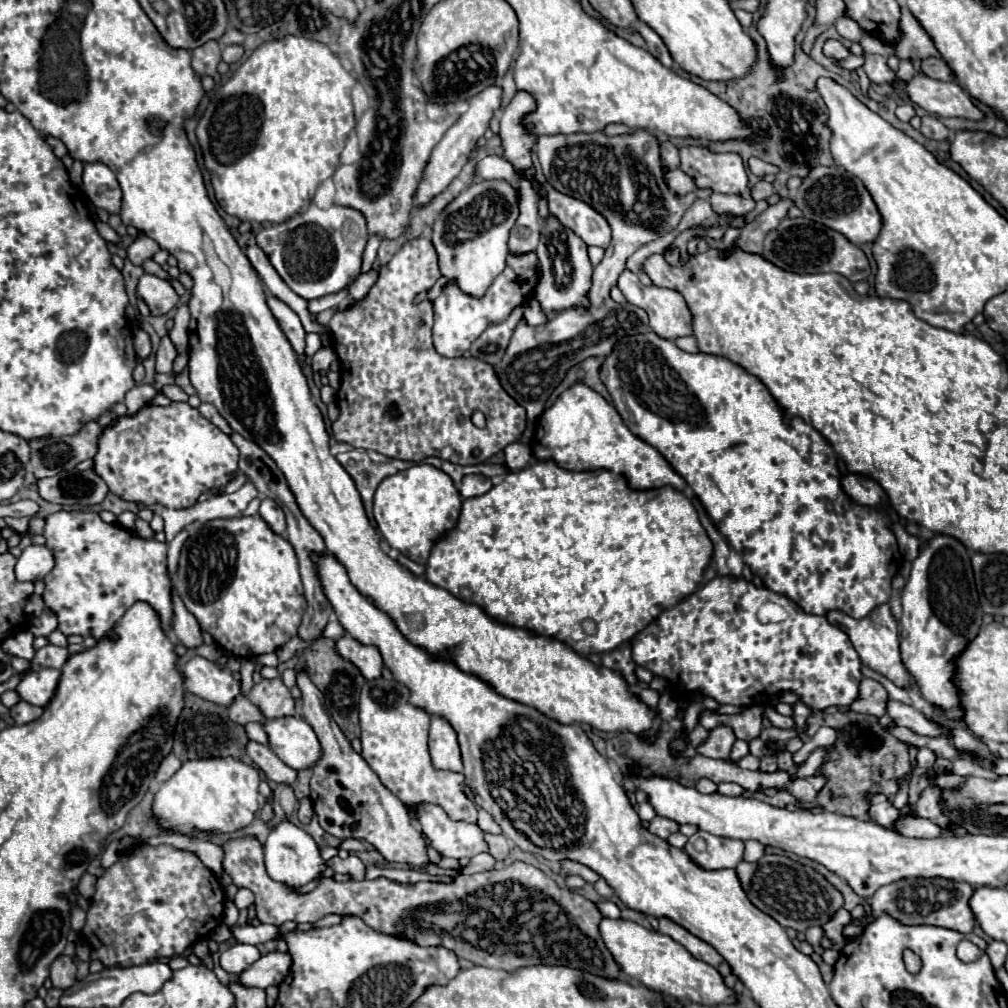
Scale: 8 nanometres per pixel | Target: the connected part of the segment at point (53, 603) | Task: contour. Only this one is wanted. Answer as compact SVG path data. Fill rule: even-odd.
M58 511L58 513L48 515L44 537L46 537L46 547L54 551L56 565L44 577L46 591L42 597L46 601L46 607L56 611L58 629L66 637L68 635L82 635L82 637L92 635L94 639L102 639L106 633L112 633L112 627L116 625L116 621L136 601L150 603L160 615L162 627L170 631L172 581L166 571L166 549L168 549L166 543L158 543L154 539L142 539L138 535L132 535L128 529L108 525L94 511Z

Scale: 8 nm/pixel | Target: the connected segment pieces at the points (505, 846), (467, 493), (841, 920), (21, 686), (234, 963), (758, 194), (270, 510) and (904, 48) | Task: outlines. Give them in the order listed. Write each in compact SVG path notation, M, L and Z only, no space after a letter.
M486 833L486 843L490 847L490 855L494 855L498 861L508 857L510 841L504 835L490 835L490 833Z
M466 475L460 483L460 495L464 499L468 497L476 497L476 495L484 495L488 489L492 487L492 479L484 477L484 475Z
M838 909L836 915L822 927L824 929L824 935L830 939L832 943L832 949L840 951L842 945L846 945L846 937L842 935L844 927L850 923L850 913L846 909Z
M44 667L32 669L30 673L22 677L22 681L16 687L16 693L20 695L22 701L44 707L50 701L50 697L54 695L58 679L60 679L58 669L44 669Z
M236 943L228 951L222 953L220 965L222 965L224 971L234 973L234 975L240 975L242 971L246 971L258 959L260 959L258 947L246 945L246 943Z
M758 181L758 183L752 187L752 197L754 197L754 201L768 199L772 193L774 193L774 189L772 189L772 185L766 183L766 181Z
M268 497L262 499L260 517L262 517L278 535L282 535L282 533L286 531L286 515L284 515L282 509L278 509L278 505L274 505L274 501L270 501Z
M902 7L900 25L902 25L902 37L896 43L896 55L900 59L926 59L938 55L932 39L926 35L926 31L920 27L920 23L906 7Z

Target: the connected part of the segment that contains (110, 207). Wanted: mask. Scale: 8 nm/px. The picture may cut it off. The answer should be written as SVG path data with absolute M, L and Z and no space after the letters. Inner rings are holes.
M86 163L84 165L84 195L100 209L106 209L110 215L120 213L122 189L116 175L104 163Z

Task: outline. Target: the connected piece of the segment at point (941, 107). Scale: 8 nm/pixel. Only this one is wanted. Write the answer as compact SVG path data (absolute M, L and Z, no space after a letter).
M916 73L910 81L906 81L904 91L912 103L932 115L982 119L982 113L974 107L968 93L956 81L936 81Z

